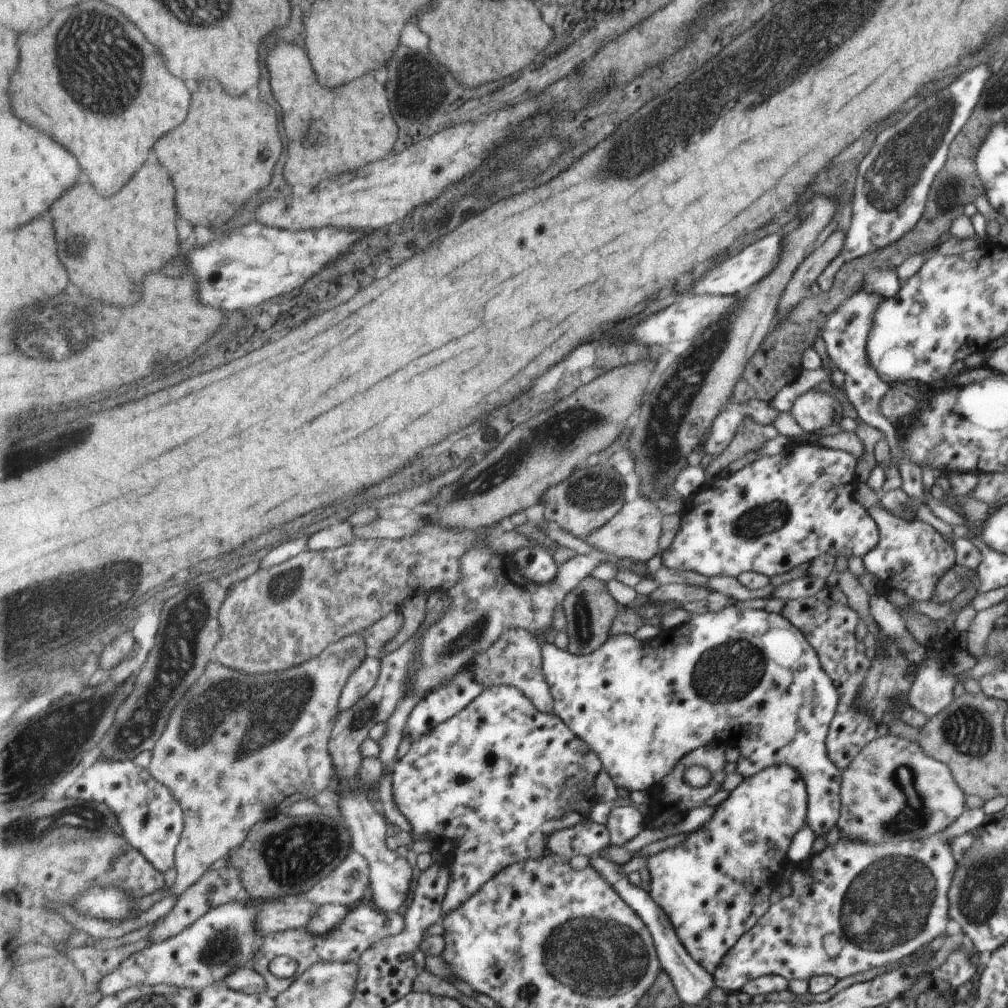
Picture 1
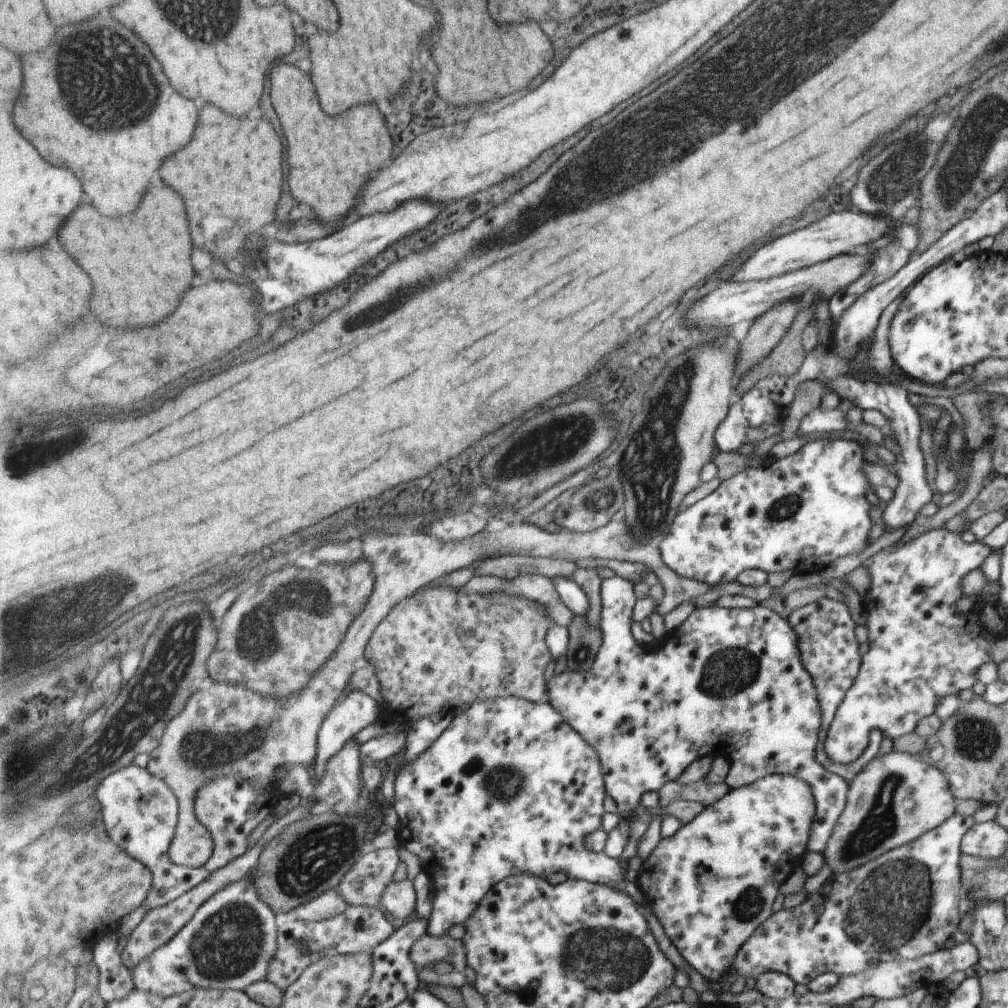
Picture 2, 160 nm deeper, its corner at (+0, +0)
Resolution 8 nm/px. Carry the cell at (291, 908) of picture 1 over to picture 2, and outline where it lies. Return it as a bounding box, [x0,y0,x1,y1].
[285,887,351,922]

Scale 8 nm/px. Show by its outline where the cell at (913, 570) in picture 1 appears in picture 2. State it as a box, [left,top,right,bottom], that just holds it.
[824,528,1000,765]

